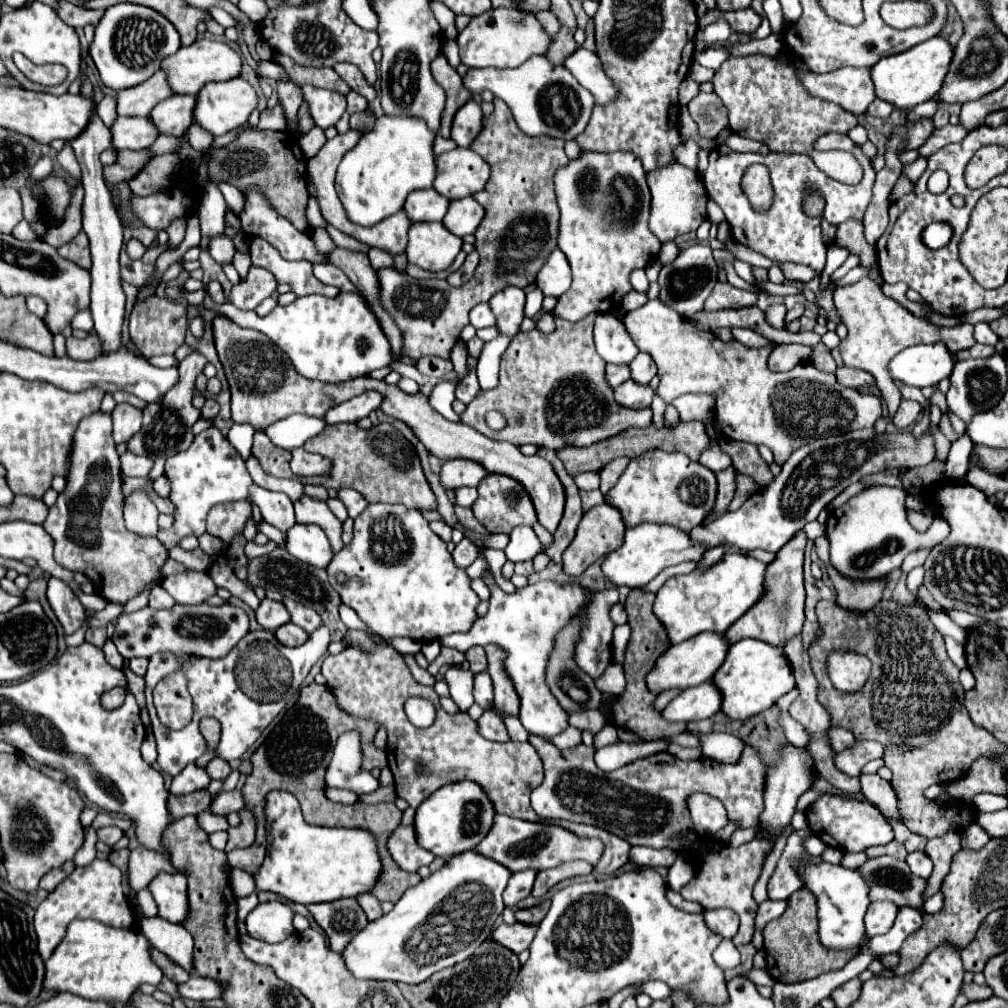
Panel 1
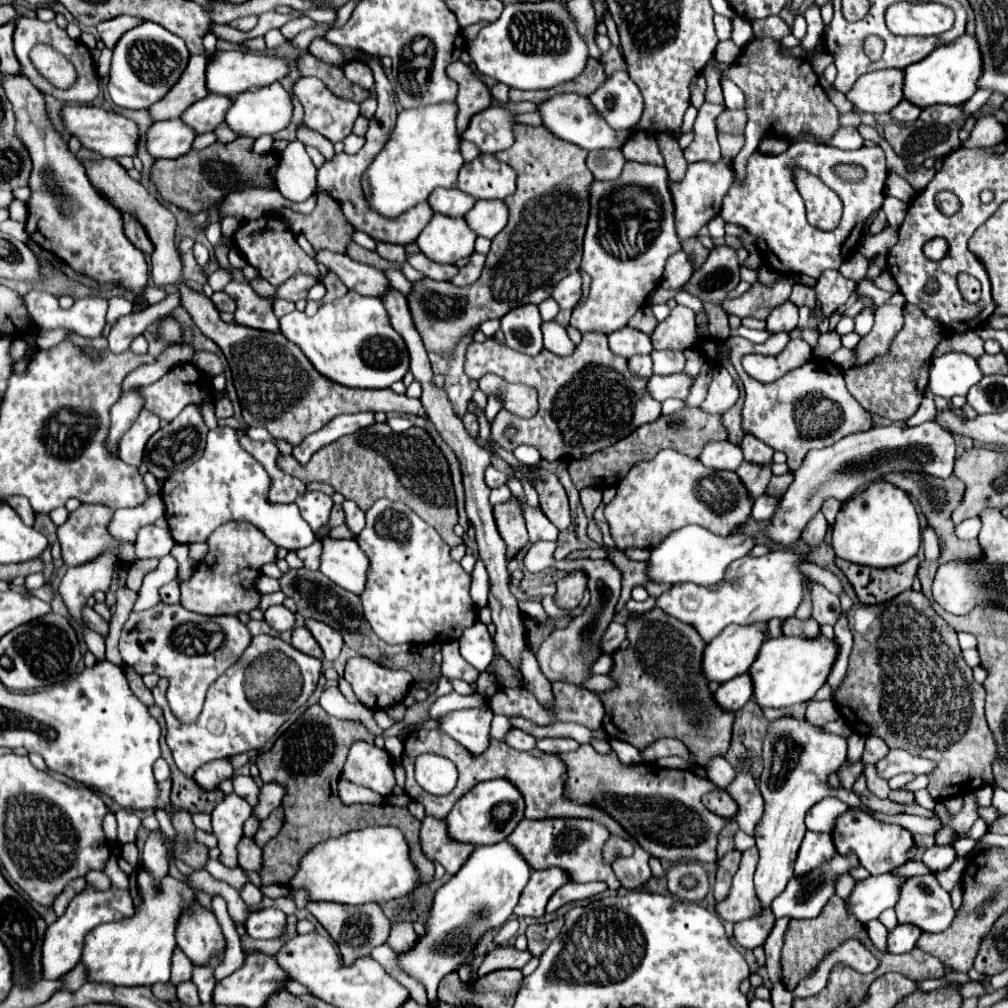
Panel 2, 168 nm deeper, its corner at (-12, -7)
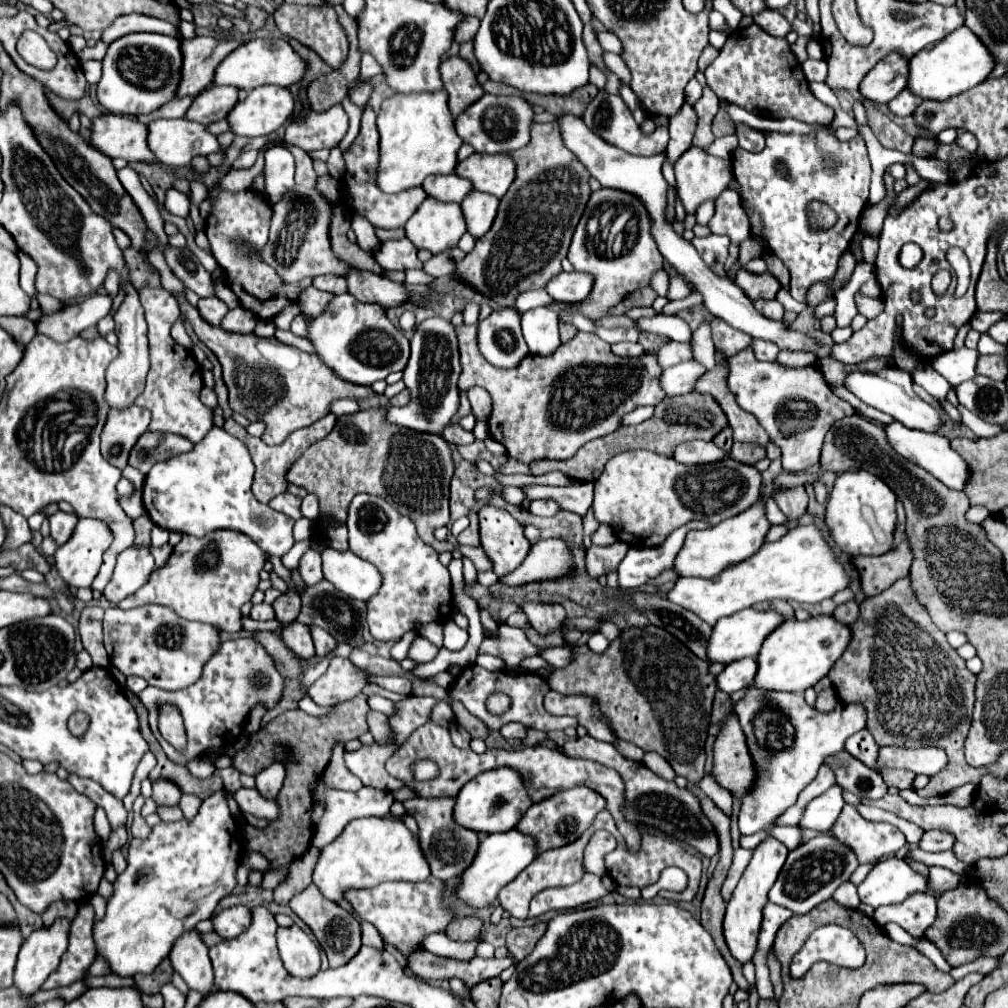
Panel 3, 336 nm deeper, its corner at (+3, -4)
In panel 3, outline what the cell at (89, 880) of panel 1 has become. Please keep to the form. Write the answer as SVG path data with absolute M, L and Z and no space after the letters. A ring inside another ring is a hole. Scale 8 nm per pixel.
M59 917L51 927L33 931L21 945L15 967L15 987L23 995L31 995L53 973L69 945L69 927L73 921Z

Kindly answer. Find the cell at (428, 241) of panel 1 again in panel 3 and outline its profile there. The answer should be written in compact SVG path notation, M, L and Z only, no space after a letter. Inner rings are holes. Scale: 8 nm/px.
M431 197L421 203L405 225L407 239L417 249L427 249L433 255L457 247L465 231L467 229L459 205L433 201Z

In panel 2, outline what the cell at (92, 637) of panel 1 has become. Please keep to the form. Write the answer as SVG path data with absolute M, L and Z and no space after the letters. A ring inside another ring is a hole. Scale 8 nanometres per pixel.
M84 606L84 608L82 608L82 622L84 622L90 630L94 630L94 632L98 632L98 634L102 634L102 636L106 636L106 632L108 632L108 622L106 622L102 616L98 616L90 606Z

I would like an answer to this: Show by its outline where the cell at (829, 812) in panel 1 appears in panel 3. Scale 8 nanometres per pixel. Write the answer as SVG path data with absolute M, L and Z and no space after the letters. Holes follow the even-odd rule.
M845 805L843 807L841 815L833 823L833 827L829 829L829 835L835 837L837 841L841 841L843 845L847 845L857 855L859 865L877 865L885 855L897 853L905 845L905 835L897 827L893 827L889 823L873 823L873 821L867 821L851 805Z

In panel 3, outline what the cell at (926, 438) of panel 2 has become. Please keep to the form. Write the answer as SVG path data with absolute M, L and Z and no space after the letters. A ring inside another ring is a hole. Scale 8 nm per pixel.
M899 421L891 423L885 427L887 433L887 441L889 445L895 449L895 453L899 453L903 459L915 463L917 467L929 471L933 477L937 477L941 483L945 483L951 489L961 491L967 483L969 477L969 469L963 461L963 457L959 457L951 447L949 447L949 439L945 439L943 435L937 433L925 433L925 431L917 431L917 429L909 429L905 425L901 425Z

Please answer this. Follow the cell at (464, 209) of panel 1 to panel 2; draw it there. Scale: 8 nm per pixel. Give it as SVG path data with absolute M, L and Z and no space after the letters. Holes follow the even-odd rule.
M478 200L464 218L478 236L492 240L508 222L508 206L504 200Z

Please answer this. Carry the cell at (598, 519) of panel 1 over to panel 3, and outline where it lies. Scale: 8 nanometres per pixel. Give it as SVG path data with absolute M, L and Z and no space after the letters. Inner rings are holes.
M529 601L529 603L523 603L523 611L527 613L533 629L537 629L543 635L553 629L561 629L561 625L565 621L565 609L557 603Z

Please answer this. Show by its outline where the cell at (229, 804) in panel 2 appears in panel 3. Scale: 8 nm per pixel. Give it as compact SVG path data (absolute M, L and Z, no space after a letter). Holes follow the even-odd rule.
M223 789L215 791L201 803L199 813L191 823L185 819L179 823L159 823L147 839L131 839L127 857L129 865L113 883L113 895L107 901L105 917L93 925L95 951L109 963L111 973L119 977L153 973L155 967L169 955L177 935L193 929L199 921L209 919L217 903L233 891L237 885L235 869L241 861L241 849L237 825L229 813L227 793Z

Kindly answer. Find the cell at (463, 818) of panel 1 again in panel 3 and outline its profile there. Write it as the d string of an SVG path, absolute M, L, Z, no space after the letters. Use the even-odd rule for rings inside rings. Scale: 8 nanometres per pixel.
M499 767L493 771L479 773L469 783L463 785L463 789L457 795L455 807L453 807L453 821L465 829L471 829L475 833L499 833L509 831L517 825L525 809L529 809L533 803L529 801L529 795L525 793L521 775L515 769Z

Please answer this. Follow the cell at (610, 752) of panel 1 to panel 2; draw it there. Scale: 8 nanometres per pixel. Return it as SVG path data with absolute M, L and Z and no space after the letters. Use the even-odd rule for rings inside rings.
M612 738L612 740L610 740L610 746L612 746L614 752L620 756L622 764L632 766L632 764L640 764L640 762L642 762L640 750L634 748L632 744L628 744L628 742L624 742L624 740L618 740L618 738Z

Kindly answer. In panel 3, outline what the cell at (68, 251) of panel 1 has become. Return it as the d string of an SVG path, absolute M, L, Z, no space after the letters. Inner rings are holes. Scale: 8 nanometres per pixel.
M141 289L141 305L145 309L145 319L149 325L149 345L151 345L151 369L147 375L147 385L143 393L135 399L135 405L145 407L151 411L151 431L163 433L177 433L187 437L189 441L197 443L201 437L213 427L213 411L205 407L199 399L203 389L201 367L193 359L193 355L177 345L169 329L179 319L179 307L171 293L165 289Z

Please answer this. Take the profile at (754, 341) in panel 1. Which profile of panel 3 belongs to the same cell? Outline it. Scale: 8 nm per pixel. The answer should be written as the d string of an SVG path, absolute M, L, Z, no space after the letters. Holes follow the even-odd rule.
M709 235L709 237L695 237L691 241L705 261L705 265L719 277L727 277L725 271L725 259L727 259L727 247L729 247L729 237L721 235Z

